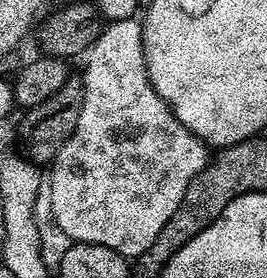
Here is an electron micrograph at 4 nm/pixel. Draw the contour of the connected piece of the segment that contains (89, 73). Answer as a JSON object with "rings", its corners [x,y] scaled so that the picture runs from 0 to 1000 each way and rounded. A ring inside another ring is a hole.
{"rings":[[[517,65],[404,79],[337,183],[322,187],[322,212],[326,230],[315,234],[311,259],[303,259],[311,288],[303,421],[288,421],[288,450],[273,464],[258,507],[243,507],[243,522],[228,522],[228,550],[213,550],[206,583],[187,590],[184,601],[184,615],[191,615],[191,773],[206,784],[210,809],[255,845],[255,863],[288,874],[393,881],[393,896],[423,896],[464,932],[502,939],[517,917],[543,914],[592,867],[596,842],[625,817],[625,799],[667,777],[670,745],[685,734],[700,673],[775,601],[783,529],[757,500],[742,500],[719,471],[693,464],[693,450],[678,450],[678,435],[663,435],[663,421],[640,403],[640,381],[596,345],[588,320],[573,320],[543,219],[536,90]]]}

